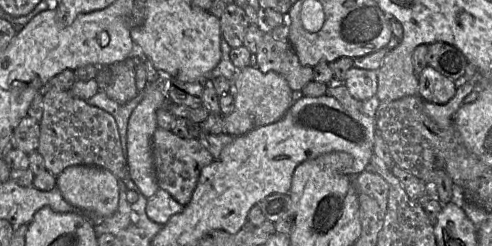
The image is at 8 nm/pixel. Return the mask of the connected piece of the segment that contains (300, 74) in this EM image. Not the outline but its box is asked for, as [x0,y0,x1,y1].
[251,33,314,95]

